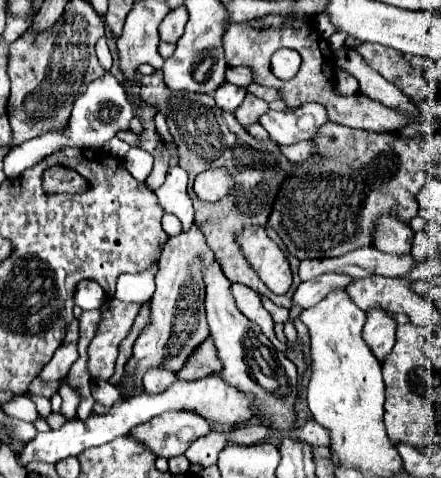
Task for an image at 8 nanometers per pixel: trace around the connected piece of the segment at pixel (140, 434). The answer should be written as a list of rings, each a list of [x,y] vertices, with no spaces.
[[[164,412],[154,416],[150,422],[140,424],[132,430],[132,434],[144,442],[156,456],[172,458],[184,454],[184,450],[200,436],[210,432],[208,420],[196,416],[196,412]]]

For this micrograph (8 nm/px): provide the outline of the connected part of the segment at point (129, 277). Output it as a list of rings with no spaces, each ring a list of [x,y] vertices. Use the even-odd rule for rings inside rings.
[[[154,272],[125,273],[118,276],[114,298],[122,300],[122,302],[142,304],[142,302],[150,300],[152,294],[154,294]]]

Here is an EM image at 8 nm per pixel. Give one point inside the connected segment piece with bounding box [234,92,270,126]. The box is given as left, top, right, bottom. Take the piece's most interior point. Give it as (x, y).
(252, 108)

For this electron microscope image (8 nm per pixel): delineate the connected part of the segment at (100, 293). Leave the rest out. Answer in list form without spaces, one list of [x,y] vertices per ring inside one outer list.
[[[82,280],[76,288],[74,300],[82,310],[94,310],[106,302],[106,294],[94,280]]]

